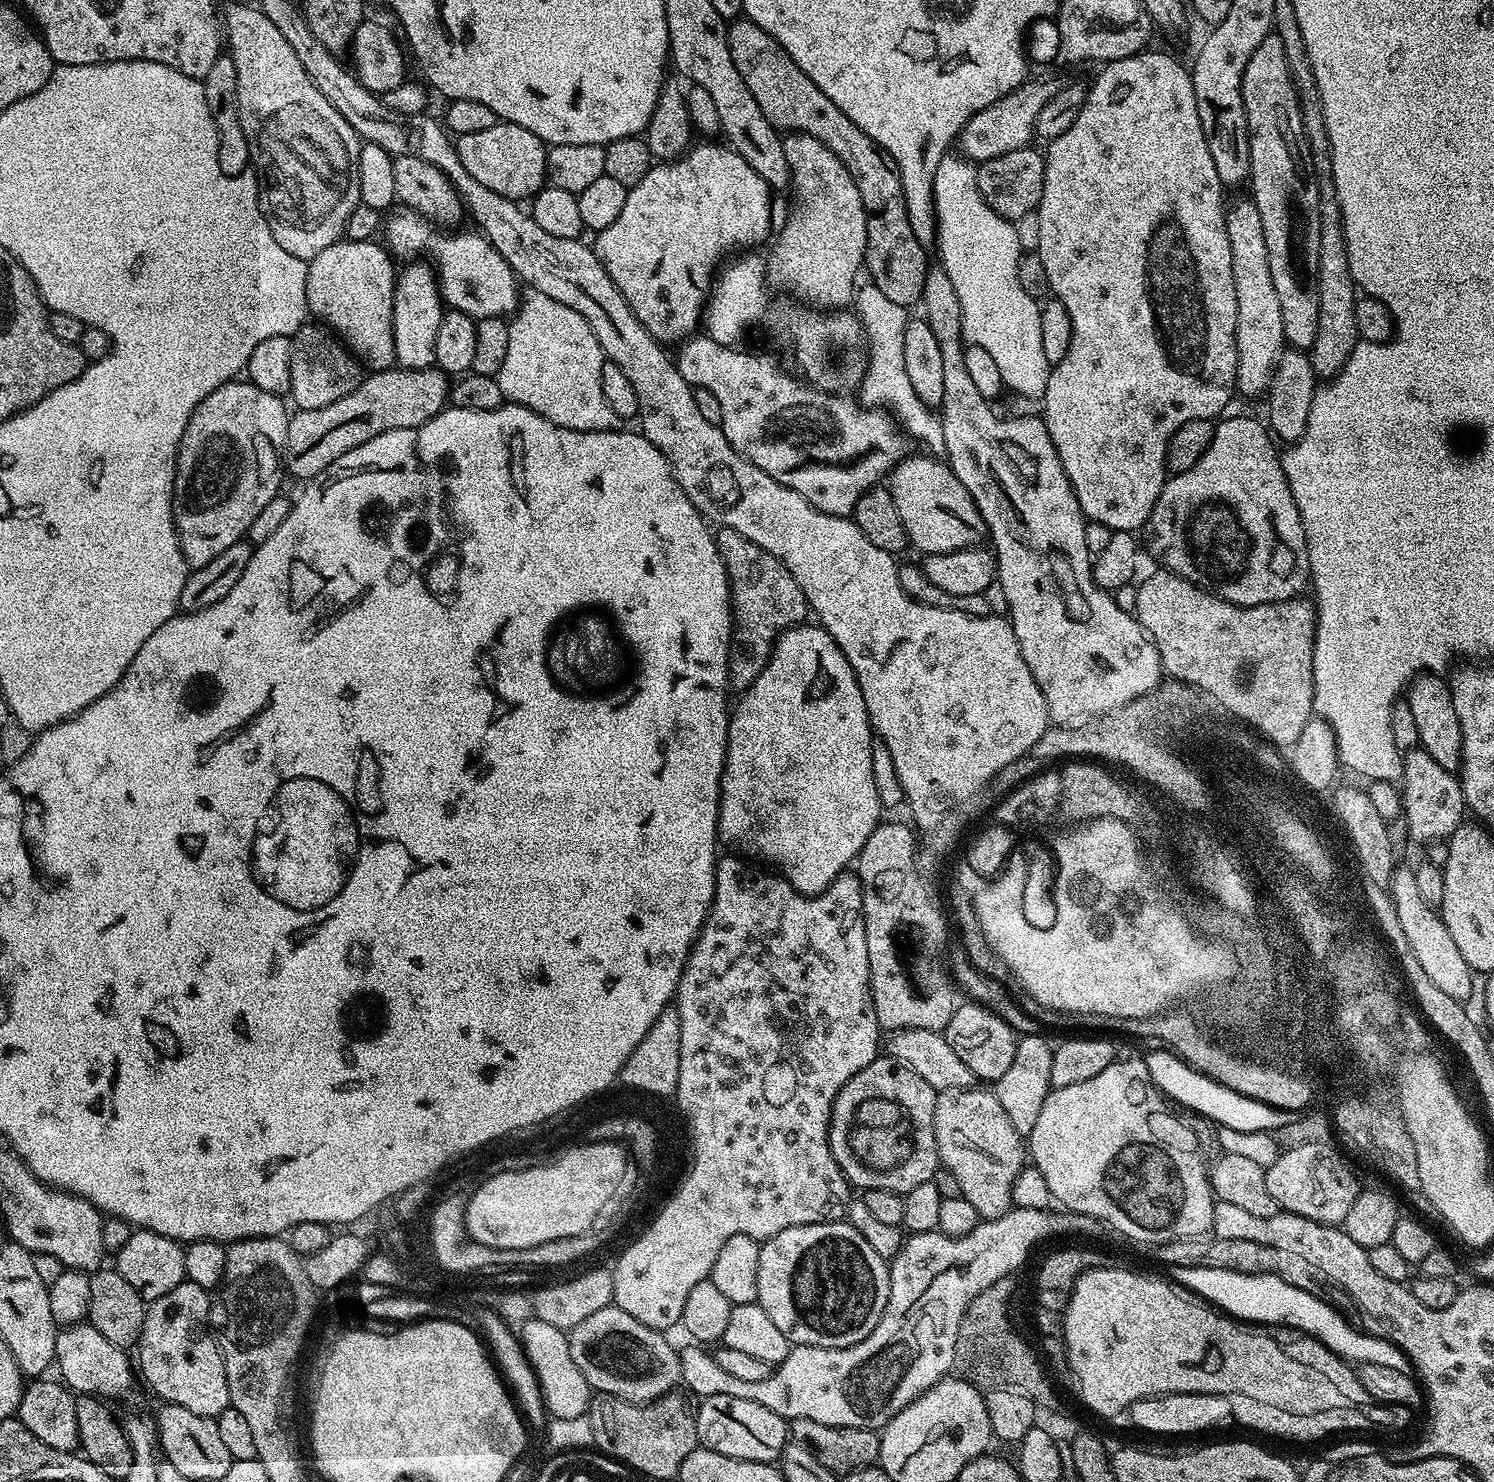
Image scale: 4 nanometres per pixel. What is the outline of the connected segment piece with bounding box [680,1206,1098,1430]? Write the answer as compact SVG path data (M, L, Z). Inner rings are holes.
M1013 1206L1006 1214L1002 1214L1002 1218L980 1220L974 1230L964 1236L948 1236L939 1230L909 1235L900 1245L900 1252L890 1261L890 1298L886 1302L886 1310L878 1326L874 1326L874 1330L870 1330L862 1342L854 1342L854 1346L845 1348L797 1344L783 1362L775 1365L774 1371L758 1382L741 1382L718 1366L715 1355L707 1347L692 1346L696 1348L680 1352L683 1383L688 1383L687 1391L693 1397L730 1394L730 1398L750 1398L750 1402L758 1402L758 1406L774 1410L774 1414L789 1422L810 1418L810 1422L822 1422L822 1426L882 1430L903 1408L910 1406L910 1402L914 1402L926 1390L930 1390L930 1386L945 1379L953 1371L962 1314L966 1314L970 1302L978 1298L982 1290L994 1286L998 1278L1011 1277L1012 1272L1018 1271L1027 1262L1032 1247L1042 1243L1051 1232L1060 1236L1063 1232L1092 1232L1098 1228L1098 1221L1092 1216L1079 1216L1067 1210L1056 1211L1060 1212L1051 1216L1048 1208Z

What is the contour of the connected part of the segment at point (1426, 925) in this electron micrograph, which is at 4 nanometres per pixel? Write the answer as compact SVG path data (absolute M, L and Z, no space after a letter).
M1400 866L1395 869L1390 895L1394 910L1398 914L1398 922L1410 941L1407 951L1415 954L1422 966L1422 971L1430 977L1430 982L1434 982L1434 986L1438 986L1438 990L1442 990L1442 994L1446 994L1446 998L1463 1002L1470 994L1473 970L1466 962L1466 958L1462 958L1454 938L1450 938L1450 930L1446 930L1446 922L1440 917L1439 911L1426 906L1414 882L1414 871L1411 867Z

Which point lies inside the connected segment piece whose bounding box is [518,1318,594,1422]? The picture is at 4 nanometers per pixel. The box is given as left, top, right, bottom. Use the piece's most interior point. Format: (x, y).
(567, 1396)

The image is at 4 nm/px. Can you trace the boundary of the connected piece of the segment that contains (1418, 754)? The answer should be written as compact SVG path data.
M1421 747L1414 749L1413 752L1403 753L1402 763L1404 766L1402 777L1402 824L1408 827L1409 834L1420 843L1420 846L1447 841L1448 837L1454 834L1454 830L1458 830L1458 826L1465 823L1466 820L1466 805L1459 779L1442 766L1438 766L1438 762L1434 762L1434 758L1430 758L1430 754L1426 754Z

